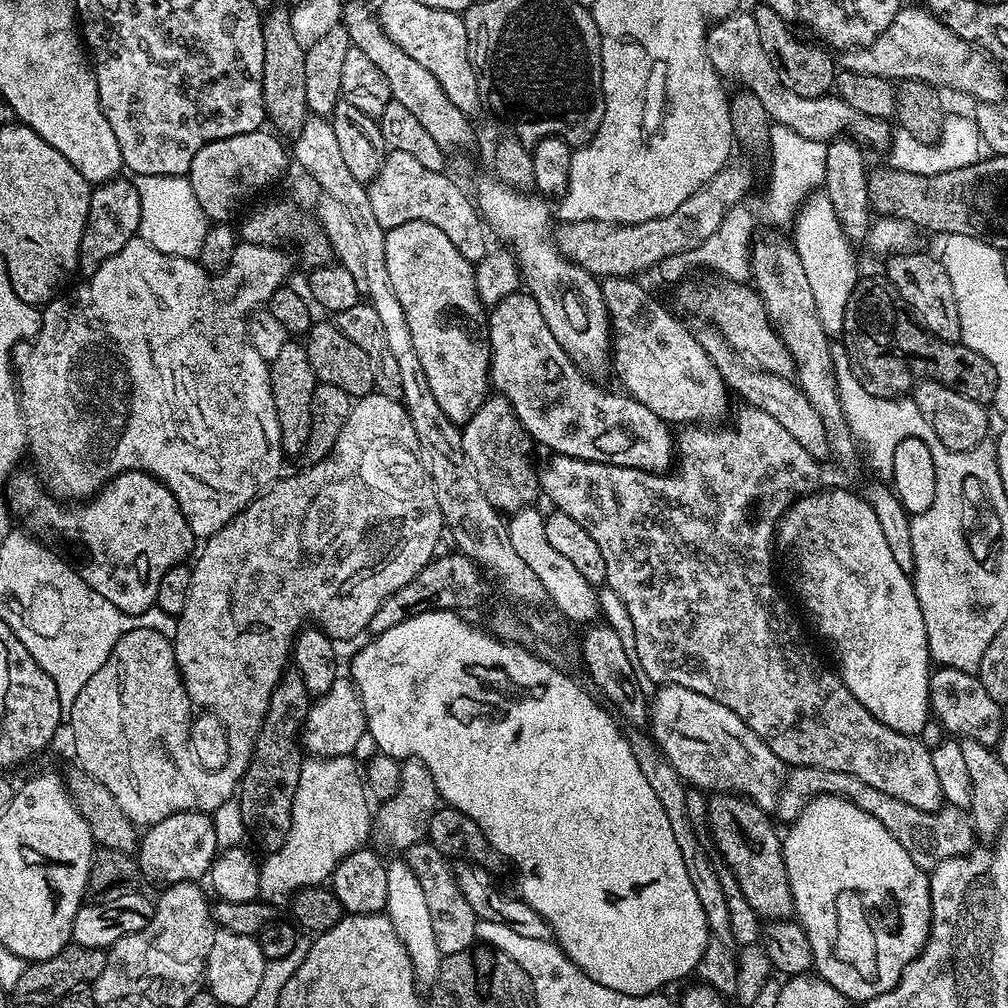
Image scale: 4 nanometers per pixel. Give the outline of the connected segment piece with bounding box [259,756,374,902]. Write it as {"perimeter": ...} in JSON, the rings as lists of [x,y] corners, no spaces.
{"perimeter":[[[325,756],[303,761],[298,786],[293,798],[292,824],[284,844],[276,851],[269,851],[260,867],[260,893],[265,901],[277,902],[285,896],[291,897],[299,888],[315,888],[331,877],[332,871],[351,852],[369,843],[374,822],[373,813],[368,812],[370,797],[362,775],[361,765],[355,764],[352,756]]]}

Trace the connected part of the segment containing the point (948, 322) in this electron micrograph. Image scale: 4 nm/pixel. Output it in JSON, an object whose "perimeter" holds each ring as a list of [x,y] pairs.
{"perimeter":[[[914,252],[897,255],[896,264],[889,266],[886,278],[896,287],[920,327],[946,342],[957,343],[960,339],[958,302],[954,302],[954,286],[950,286],[950,274],[946,274],[943,259],[936,257],[935,260],[924,252]]]}

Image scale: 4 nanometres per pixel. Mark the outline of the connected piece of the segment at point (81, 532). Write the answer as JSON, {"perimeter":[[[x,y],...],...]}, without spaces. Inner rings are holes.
{"perimeter":[[[17,470],[8,477],[6,481],[6,487],[8,487],[8,493],[6,493],[6,499],[8,501],[8,511],[13,517],[16,516],[21,520],[23,527],[30,530],[33,537],[39,538],[41,541],[47,542],[49,545],[56,546],[56,543],[73,544],[76,547],[76,556],[84,563],[84,568],[79,569],[80,576],[88,583],[95,592],[102,594],[102,598],[106,598],[106,602],[110,602],[114,606],[118,606],[118,610],[122,610],[126,614],[131,616],[140,616],[145,612],[147,608],[153,607],[156,603],[156,595],[158,594],[158,582],[162,582],[162,574],[166,574],[166,570],[170,570],[176,564],[185,563],[193,555],[192,543],[194,543],[194,537],[190,526],[186,522],[186,518],[182,514],[182,510],[178,506],[178,502],[174,498],[174,494],[166,485],[155,476],[151,476],[149,472],[123,472],[118,474],[114,479],[109,480],[95,496],[83,501],[83,502],[61,502],[44,487],[39,475],[35,471],[23,472],[23,470]]]}

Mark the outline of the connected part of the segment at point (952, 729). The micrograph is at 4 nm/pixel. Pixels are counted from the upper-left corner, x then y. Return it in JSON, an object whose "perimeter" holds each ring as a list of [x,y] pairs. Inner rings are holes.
{"perimeter":[[[937,667],[928,677],[928,707],[934,710],[943,731],[953,737],[977,740],[989,746],[996,746],[1000,740],[1006,713],[1000,709],[1001,701],[986,690],[979,675]]]}

